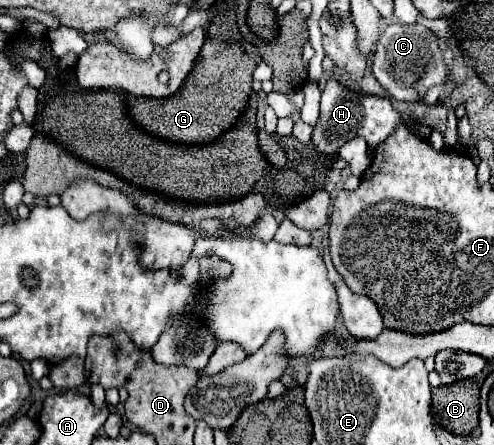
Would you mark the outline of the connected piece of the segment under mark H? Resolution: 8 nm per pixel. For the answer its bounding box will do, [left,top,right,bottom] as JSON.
[311,77,431,155]

